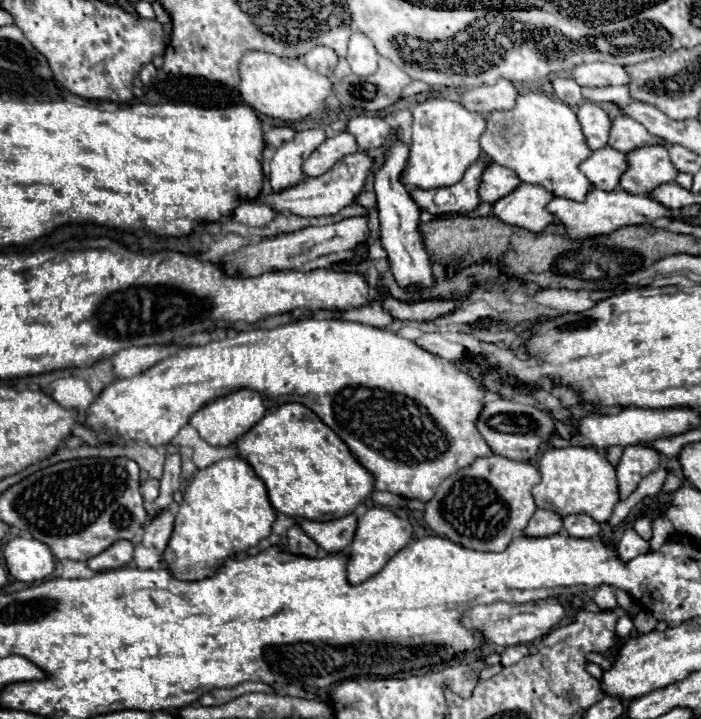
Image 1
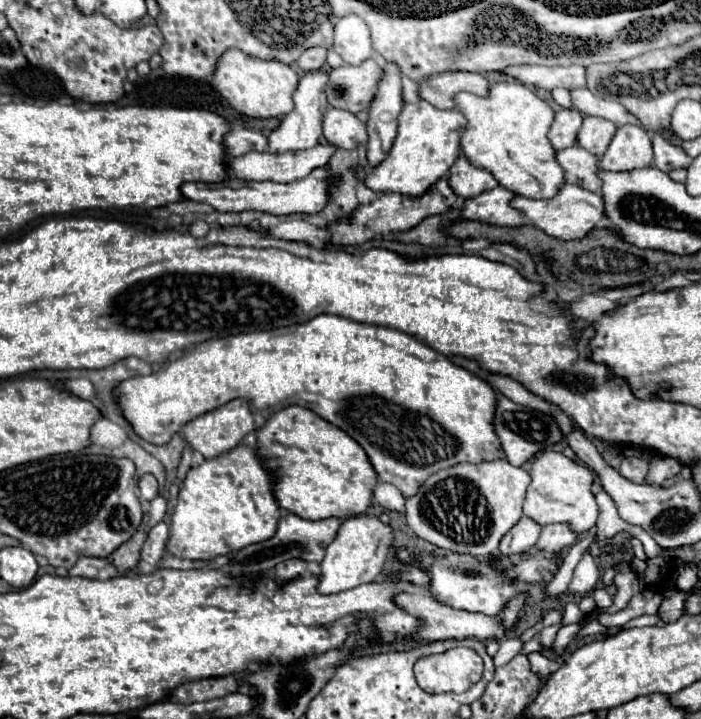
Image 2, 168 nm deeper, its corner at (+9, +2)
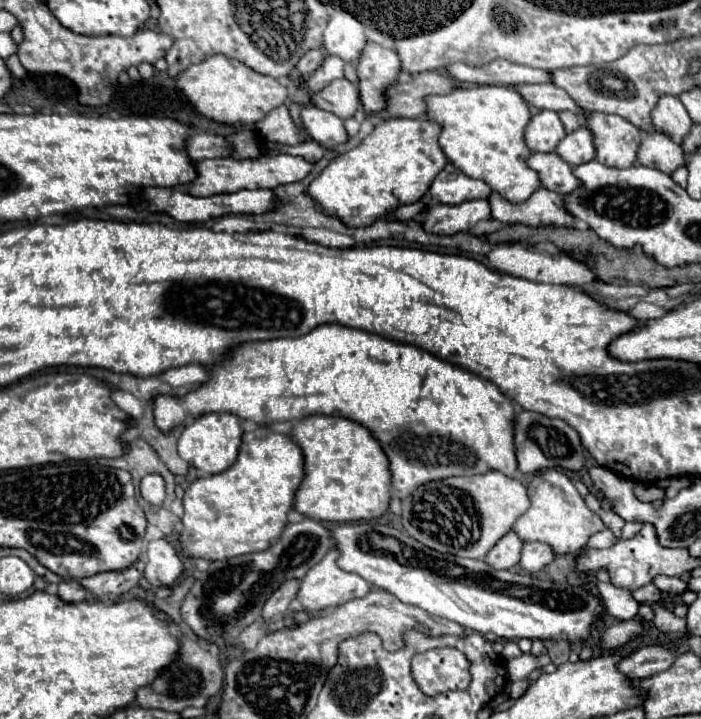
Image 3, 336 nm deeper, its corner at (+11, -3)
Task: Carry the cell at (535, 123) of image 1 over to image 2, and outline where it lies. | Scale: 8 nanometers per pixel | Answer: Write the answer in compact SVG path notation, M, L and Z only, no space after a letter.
M495 83L487 97L473 93L455 95L457 109L467 117L467 129L461 135L463 155L477 167L493 173L501 187L529 199L551 199L565 185L563 167L557 163L557 151L547 133L555 119L555 109L535 95L523 83Z

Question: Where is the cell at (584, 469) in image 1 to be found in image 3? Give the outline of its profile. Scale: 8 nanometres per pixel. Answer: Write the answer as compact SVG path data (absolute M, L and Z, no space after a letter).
M541 470L527 486L531 508L513 524L513 532L523 542L543 542L551 546L555 554L579 552L587 546L589 538L601 532L605 526L601 518L587 508L585 500L573 486L573 482L561 470Z

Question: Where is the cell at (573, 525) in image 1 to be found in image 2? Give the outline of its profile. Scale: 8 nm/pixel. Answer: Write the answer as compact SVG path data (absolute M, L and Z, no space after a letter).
M551 523L551 525L543 527L541 537L535 543L535 547L553 555L565 547L571 547L577 539L579 539L579 535L569 527L569 523Z

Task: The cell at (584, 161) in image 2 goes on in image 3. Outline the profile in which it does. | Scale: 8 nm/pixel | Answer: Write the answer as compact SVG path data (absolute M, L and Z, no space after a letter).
M553 152L531 154L527 158L527 166L537 172L543 188L553 190L557 194L565 196L569 194L569 190L575 190L577 186L581 186L581 182L577 182L577 178L573 176L573 168L567 162L561 162L561 158L557 158L557 154Z

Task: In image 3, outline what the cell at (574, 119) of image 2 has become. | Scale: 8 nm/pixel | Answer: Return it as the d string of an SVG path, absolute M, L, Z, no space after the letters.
M541 110L525 126L525 144L531 152L553 152L561 138L565 138L565 128L557 112Z

